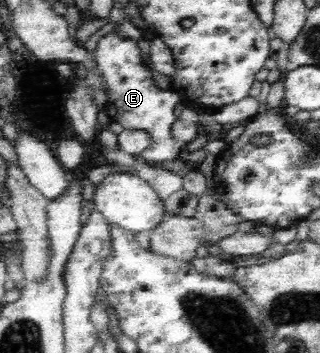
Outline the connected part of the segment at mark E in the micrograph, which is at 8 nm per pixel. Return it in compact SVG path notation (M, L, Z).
M116 31L103 36L96 47L95 60L105 78L107 86L106 106L103 108L104 117L109 120L118 118L127 129L145 129L151 135L151 144L139 156L145 163L160 165L179 158L185 149L185 143L175 139L172 125L176 120L175 105L184 102L177 90L160 89L152 77L151 65L141 56L137 41L125 38Z

